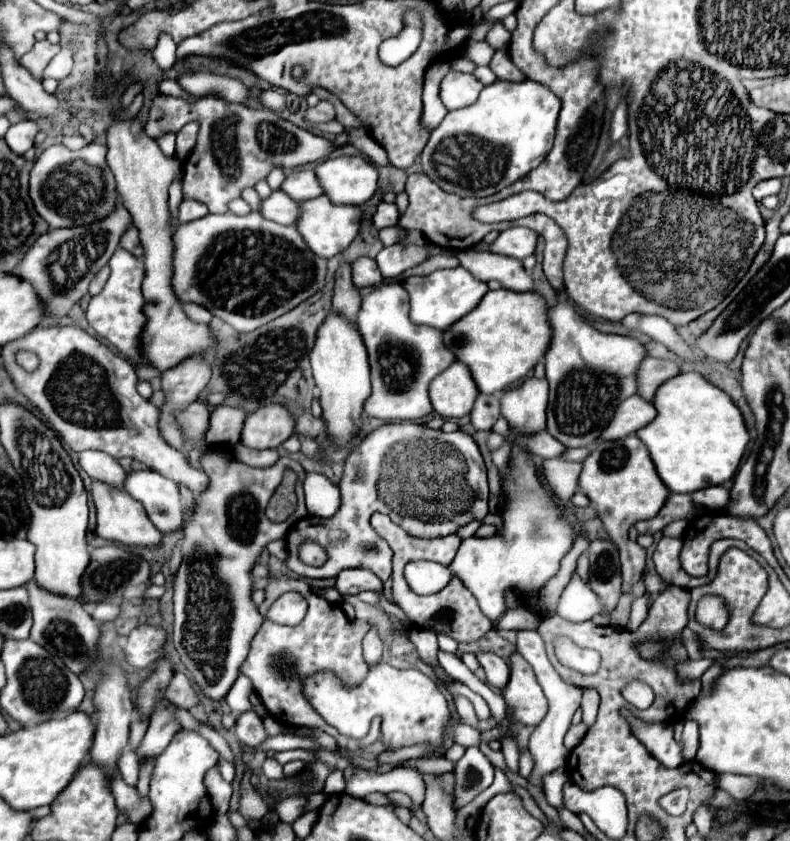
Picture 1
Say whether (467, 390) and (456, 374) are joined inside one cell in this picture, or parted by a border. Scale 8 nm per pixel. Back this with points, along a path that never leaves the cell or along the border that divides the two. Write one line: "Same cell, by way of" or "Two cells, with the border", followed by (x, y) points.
Same cell, by way of (462, 381)

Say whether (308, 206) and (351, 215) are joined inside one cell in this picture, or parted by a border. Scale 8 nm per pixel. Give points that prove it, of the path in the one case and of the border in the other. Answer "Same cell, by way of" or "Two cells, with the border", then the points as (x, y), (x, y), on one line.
Same cell, by way of (321, 222)

